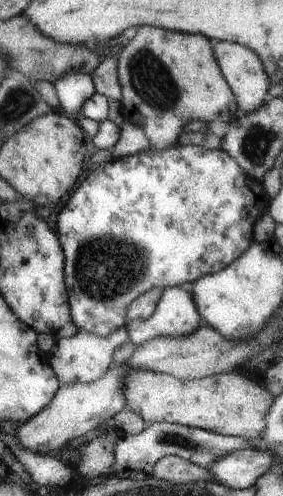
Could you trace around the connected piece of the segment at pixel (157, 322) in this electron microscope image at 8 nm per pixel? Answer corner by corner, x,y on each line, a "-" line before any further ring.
167,286
151,317
130,321
125,327
130,341
140,346
156,337
190,336
202,325
202,314
198,312
192,293
179,286

